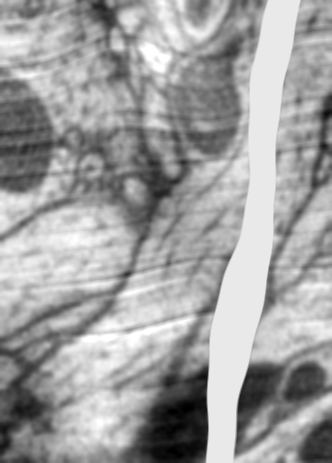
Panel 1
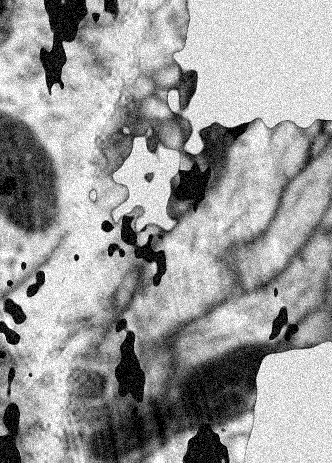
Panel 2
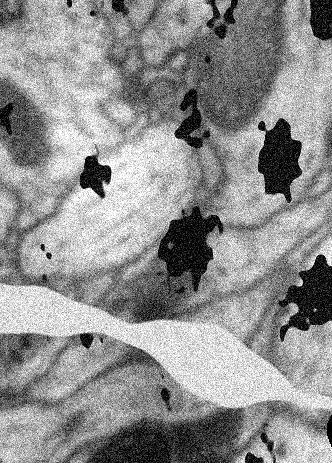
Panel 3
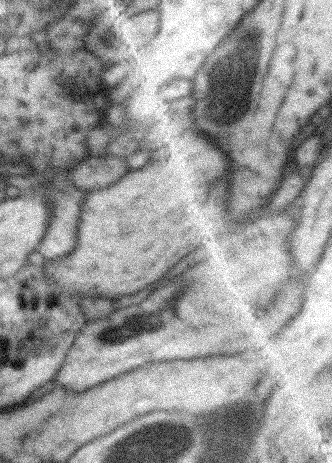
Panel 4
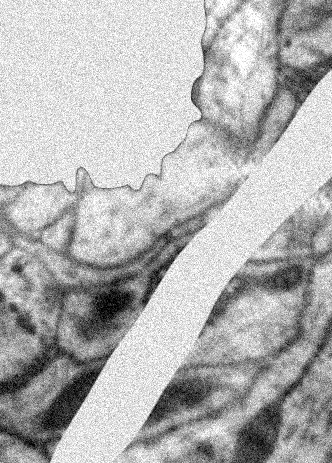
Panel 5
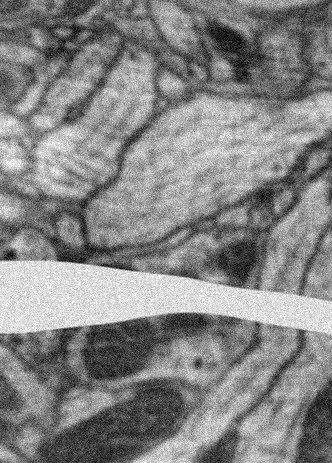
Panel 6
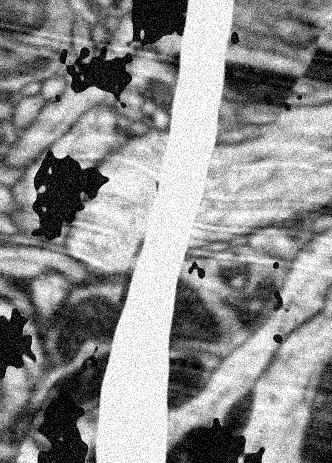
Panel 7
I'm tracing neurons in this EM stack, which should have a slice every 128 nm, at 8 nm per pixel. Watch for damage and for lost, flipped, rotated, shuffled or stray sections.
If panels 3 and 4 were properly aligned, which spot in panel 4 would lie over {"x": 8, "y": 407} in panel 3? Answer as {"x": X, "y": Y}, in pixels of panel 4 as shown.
{"x": 11, "y": 405}

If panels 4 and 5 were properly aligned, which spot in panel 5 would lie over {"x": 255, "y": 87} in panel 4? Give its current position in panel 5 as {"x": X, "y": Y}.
{"x": 233, "y": 81}

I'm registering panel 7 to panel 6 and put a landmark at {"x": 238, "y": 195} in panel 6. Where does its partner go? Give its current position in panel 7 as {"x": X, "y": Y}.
{"x": 271, "y": 215}

